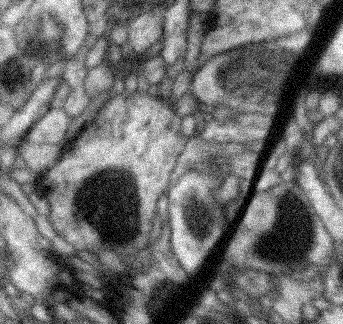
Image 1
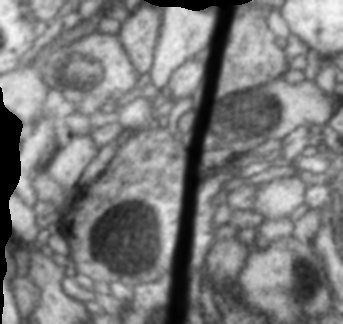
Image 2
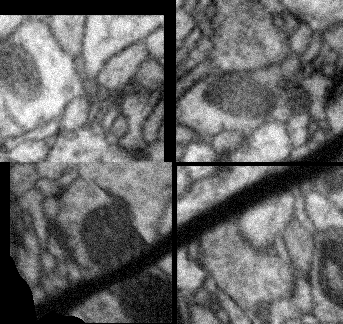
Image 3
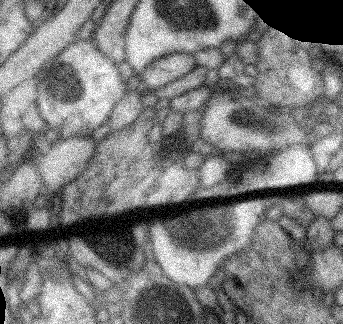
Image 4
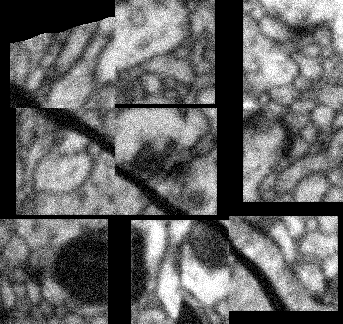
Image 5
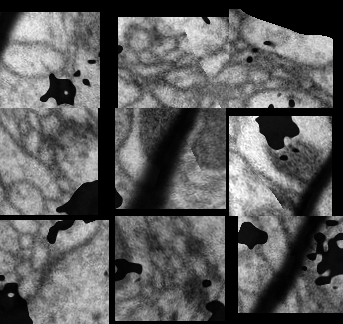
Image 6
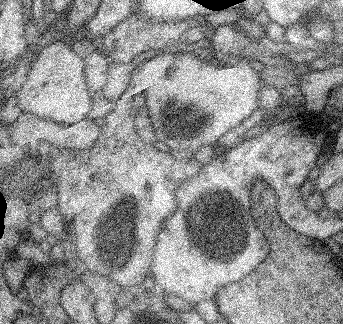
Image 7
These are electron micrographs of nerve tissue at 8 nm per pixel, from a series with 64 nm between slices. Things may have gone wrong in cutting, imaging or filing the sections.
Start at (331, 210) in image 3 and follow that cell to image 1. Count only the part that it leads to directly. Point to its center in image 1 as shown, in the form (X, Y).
(338, 225)

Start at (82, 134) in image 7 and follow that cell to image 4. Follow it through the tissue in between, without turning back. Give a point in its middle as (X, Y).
(68, 160)

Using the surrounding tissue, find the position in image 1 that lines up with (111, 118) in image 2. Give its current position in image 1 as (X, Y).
(80, 84)

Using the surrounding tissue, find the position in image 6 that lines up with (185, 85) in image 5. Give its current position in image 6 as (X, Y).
(245, 79)

